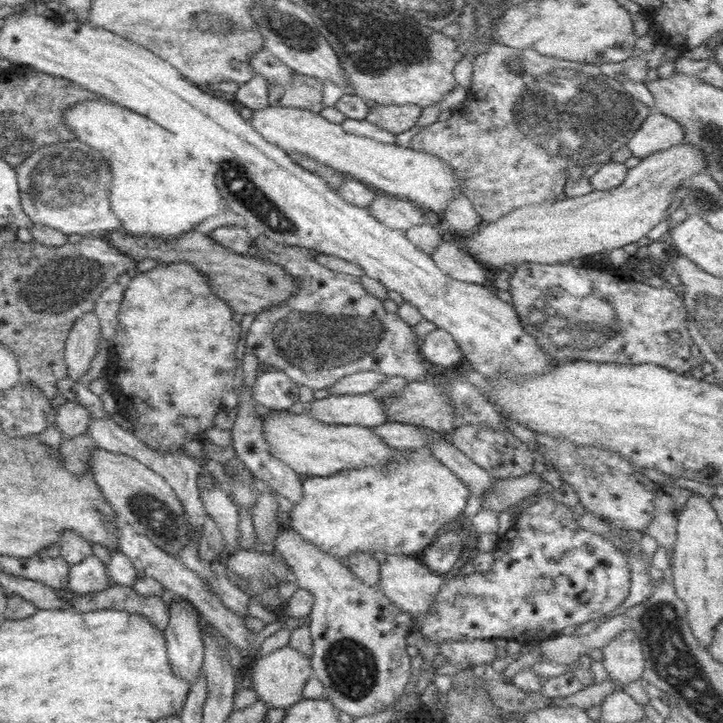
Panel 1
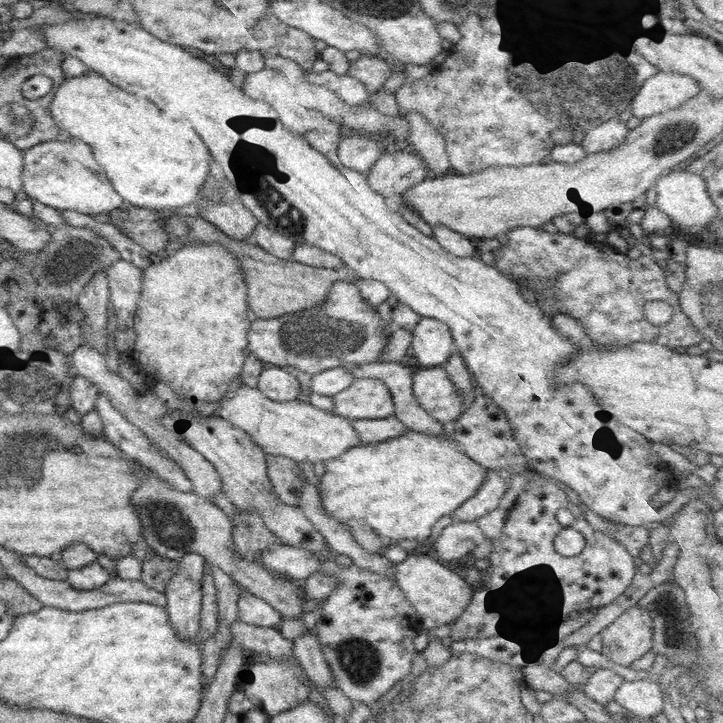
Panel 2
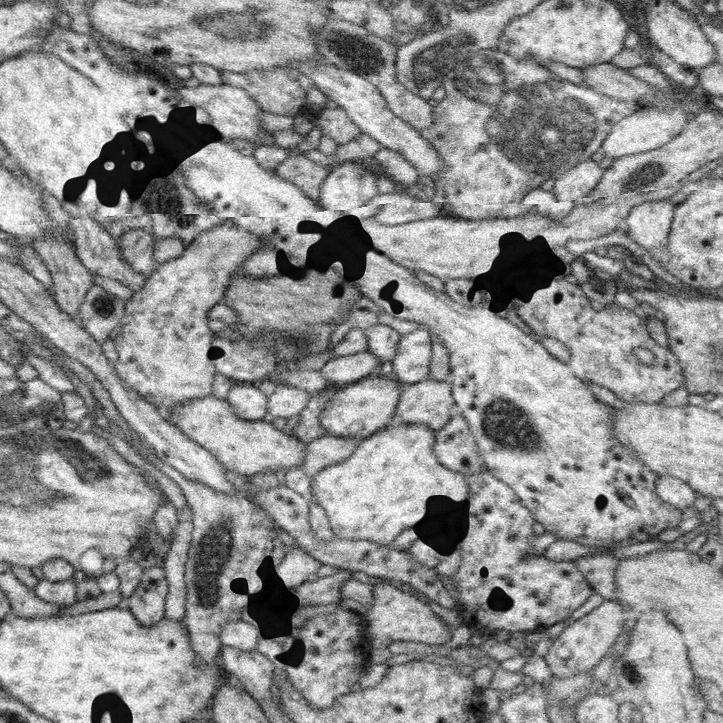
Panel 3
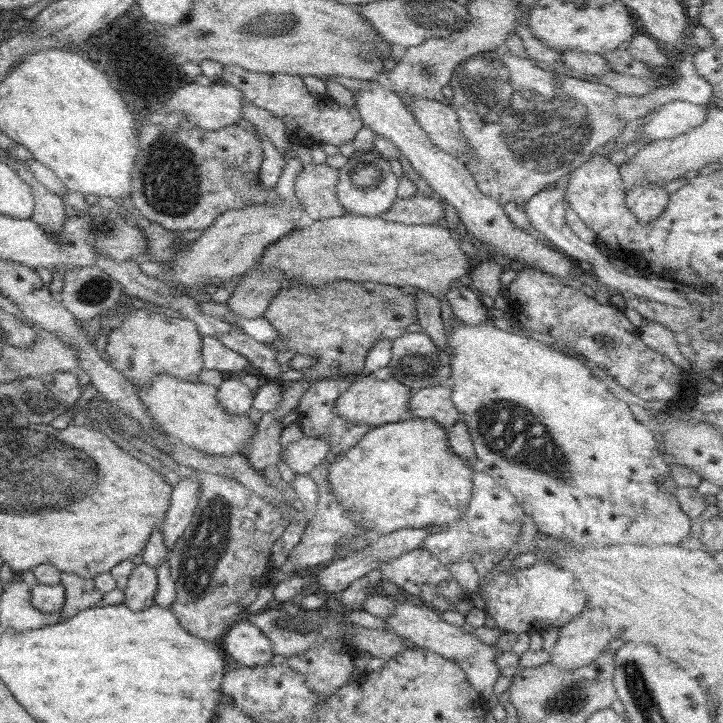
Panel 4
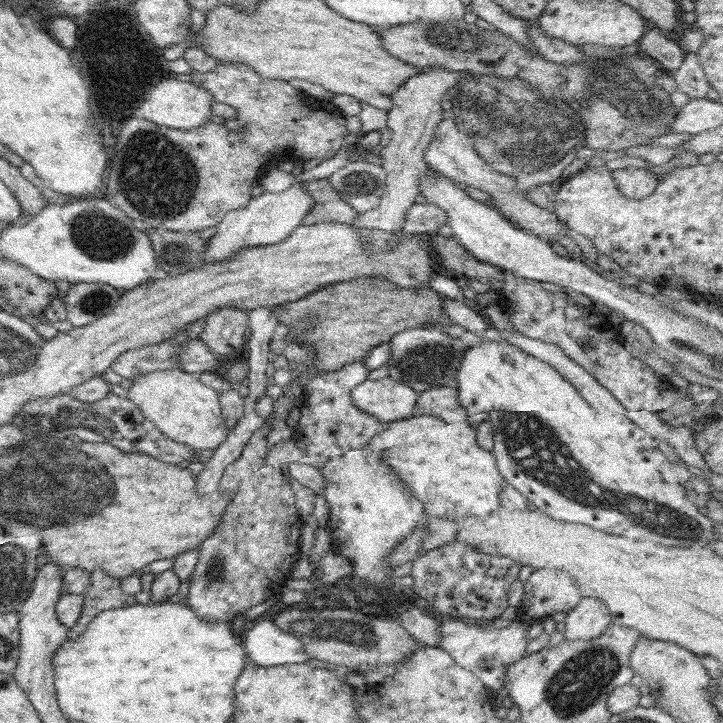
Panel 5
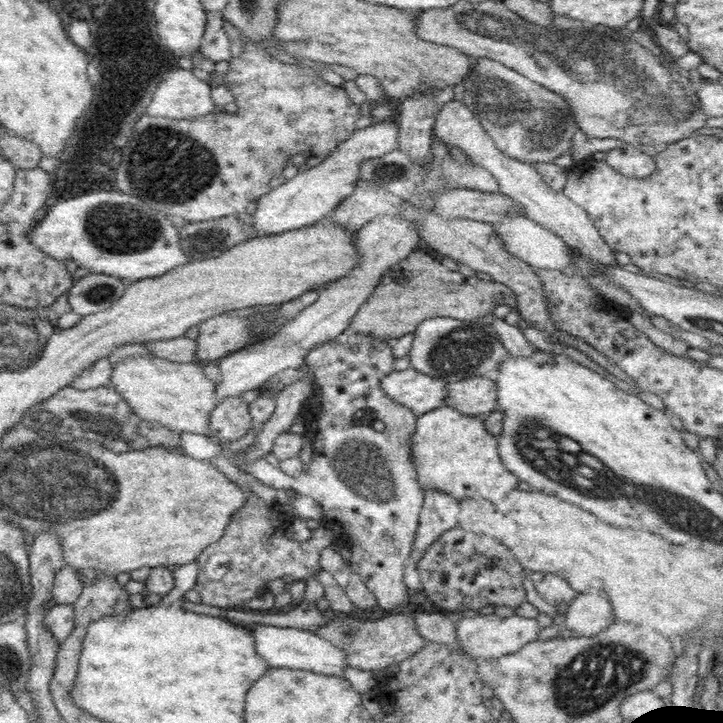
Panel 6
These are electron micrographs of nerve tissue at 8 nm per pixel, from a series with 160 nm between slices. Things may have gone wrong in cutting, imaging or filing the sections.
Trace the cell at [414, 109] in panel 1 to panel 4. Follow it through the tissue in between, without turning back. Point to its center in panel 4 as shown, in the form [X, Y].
[320, 118]

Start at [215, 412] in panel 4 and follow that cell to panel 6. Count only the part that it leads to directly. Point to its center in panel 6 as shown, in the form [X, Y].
[179, 396]

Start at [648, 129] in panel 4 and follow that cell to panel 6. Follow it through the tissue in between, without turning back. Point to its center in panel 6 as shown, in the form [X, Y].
[715, 102]

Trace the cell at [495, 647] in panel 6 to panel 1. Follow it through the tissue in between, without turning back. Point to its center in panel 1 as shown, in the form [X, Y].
[409, 584]

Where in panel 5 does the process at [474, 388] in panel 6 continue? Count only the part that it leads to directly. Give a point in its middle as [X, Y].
[442, 403]

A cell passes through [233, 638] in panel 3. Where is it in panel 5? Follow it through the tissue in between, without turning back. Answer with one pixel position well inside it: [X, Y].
[265, 644]

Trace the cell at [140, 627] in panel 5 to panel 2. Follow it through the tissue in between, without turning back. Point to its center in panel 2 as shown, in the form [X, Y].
[124, 666]

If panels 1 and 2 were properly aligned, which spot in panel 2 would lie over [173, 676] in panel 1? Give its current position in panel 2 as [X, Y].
[176, 669]

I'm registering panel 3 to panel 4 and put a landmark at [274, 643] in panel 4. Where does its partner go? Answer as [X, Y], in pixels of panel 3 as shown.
[281, 644]

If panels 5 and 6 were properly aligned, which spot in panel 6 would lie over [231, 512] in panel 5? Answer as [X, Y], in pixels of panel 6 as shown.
[217, 513]

